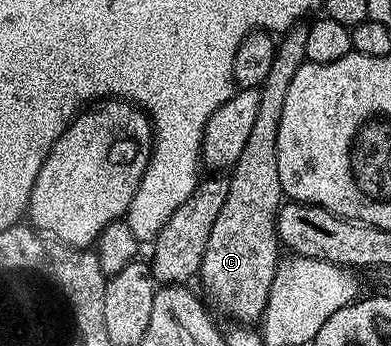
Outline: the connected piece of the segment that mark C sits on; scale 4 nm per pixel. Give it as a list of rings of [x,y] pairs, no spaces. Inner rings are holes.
[[[294,26],[280,37],[275,62],[271,62],[271,70],[259,89],[259,111],[256,112],[255,122],[251,125],[251,134],[243,145],[243,154],[239,154],[237,163],[233,165],[227,178],[227,202],[223,202],[223,210],[219,210],[219,218],[215,218],[211,226],[211,238],[207,238],[207,251],[201,259],[199,280],[202,280],[219,307],[234,316],[237,319],[234,321],[245,326],[256,325],[265,312],[277,266],[281,261],[281,254],[277,250],[277,214],[283,203],[279,182],[279,122],[283,118],[283,101],[287,99],[291,78],[295,78],[295,70],[299,70],[299,66],[306,63],[306,50],[307,27]]]

